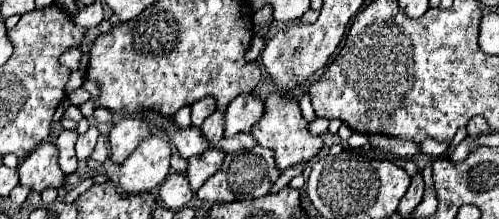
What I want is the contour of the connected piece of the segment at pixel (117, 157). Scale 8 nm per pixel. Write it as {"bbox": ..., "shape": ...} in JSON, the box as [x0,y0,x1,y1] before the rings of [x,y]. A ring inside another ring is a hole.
{"bbox":[109,118,151,164],"shape":[[[123,118],[117,122],[109,132],[109,158],[115,164],[121,164],[137,146],[141,140],[145,140],[151,134],[147,120],[143,118]]]}

